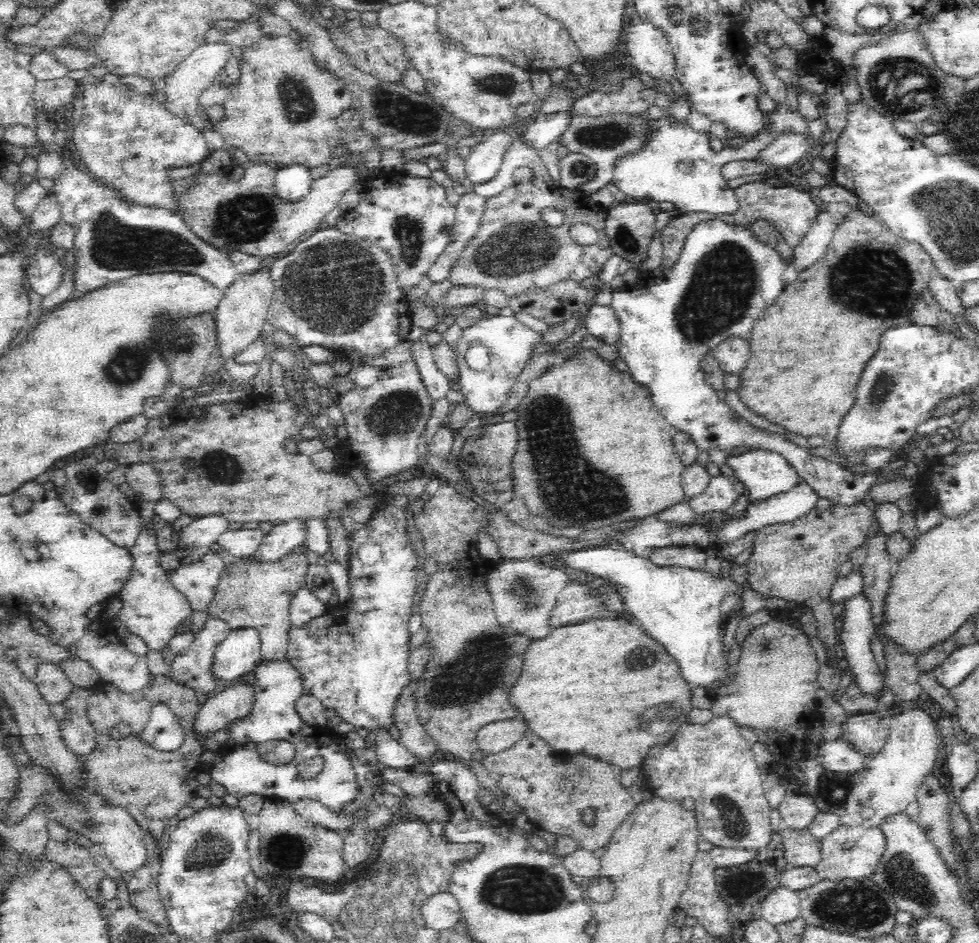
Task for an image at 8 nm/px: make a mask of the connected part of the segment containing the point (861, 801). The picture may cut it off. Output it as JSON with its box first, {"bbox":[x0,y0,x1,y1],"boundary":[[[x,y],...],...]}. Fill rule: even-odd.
{"bbox":[800,708,940,841],"boundary":[[[921,708],[906,709],[898,714],[891,715],[891,727],[885,746],[877,754],[870,756],[862,768],[850,774],[832,772],[824,768],[818,761],[805,759],[800,769],[806,773],[806,789],[803,794],[810,795],[816,803],[817,809],[826,814],[835,814],[841,826],[847,830],[849,838],[853,841],[856,836],[880,828],[884,822],[905,812],[910,802],[917,800],[917,790],[922,779],[932,771],[940,746],[937,737],[937,727],[934,719]]]}

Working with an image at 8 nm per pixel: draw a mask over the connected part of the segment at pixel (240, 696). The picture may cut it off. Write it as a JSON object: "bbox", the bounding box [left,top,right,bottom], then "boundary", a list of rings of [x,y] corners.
{"bbox":[193,684,256,734],"boundary":[[[238,684],[202,698],[202,706],[196,714],[193,730],[206,734],[224,729],[227,724],[250,714],[256,700],[256,689],[250,684]]]}

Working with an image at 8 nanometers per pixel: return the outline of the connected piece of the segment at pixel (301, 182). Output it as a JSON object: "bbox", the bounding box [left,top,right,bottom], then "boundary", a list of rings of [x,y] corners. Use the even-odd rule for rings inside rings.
{"bbox":[273,164,312,205],"boundary":[[[300,164],[277,168],[276,176],[273,180],[276,187],[276,197],[286,205],[297,204],[311,190],[312,181],[310,170]]]}

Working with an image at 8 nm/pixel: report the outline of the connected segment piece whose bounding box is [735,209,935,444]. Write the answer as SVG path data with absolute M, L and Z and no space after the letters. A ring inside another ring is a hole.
M852 210L848 213L848 218L844 222L837 223L834 230L833 238L827 246L827 251L816 264L811 268L832 268L832 270L804 270L800 272L796 282L792 282L788 286L788 290L784 290L778 298L778 302L774 306L766 309L766 314L756 319L753 324L752 332L749 336L750 354L746 361L746 366L739 372L740 382L735 392L738 393L740 402L748 406L748 410L752 410L754 414L770 420L776 426L784 426L789 432L800 434L800 436L822 436L828 444L833 444L837 438L840 424L848 415L848 410L854 406L856 400L856 386L858 380L862 376L862 370L868 362L868 358L876 352L878 346L878 338L884 330L891 326L902 326L905 323L910 323L909 319L913 304L920 296L920 293L929 286L929 282L935 276L935 261L932 260L932 255L924 250L922 245L917 242L906 240L895 234L884 224L884 221L876 216L868 216L862 210Z

